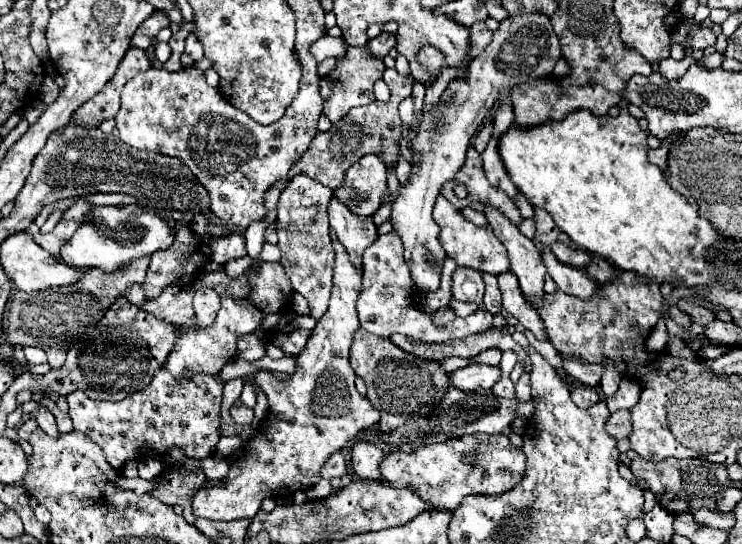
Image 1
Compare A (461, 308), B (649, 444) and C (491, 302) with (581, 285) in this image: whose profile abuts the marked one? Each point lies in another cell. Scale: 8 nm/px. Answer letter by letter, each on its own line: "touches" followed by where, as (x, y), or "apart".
A: apart
B: touches (578, 297)
C: apart

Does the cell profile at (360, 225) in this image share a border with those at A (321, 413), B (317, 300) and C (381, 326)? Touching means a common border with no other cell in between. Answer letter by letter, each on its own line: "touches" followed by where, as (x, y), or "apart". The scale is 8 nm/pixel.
A: touches (347, 254)
B: touches (327, 212)
C: touches (365, 249)

